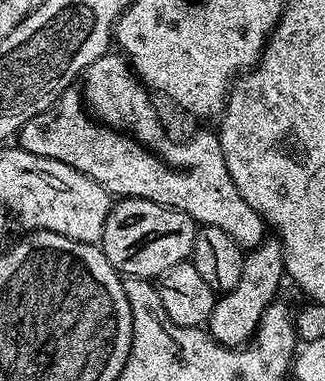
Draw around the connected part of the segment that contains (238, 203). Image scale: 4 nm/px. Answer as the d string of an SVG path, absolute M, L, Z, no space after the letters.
M108 51L89 63L89 67L79 73L79 78L49 108L33 115L29 123L21 126L17 134L18 148L45 159L57 159L81 171L105 187L112 198L149 199L189 215L199 225L221 227L221 231L225 231L225 235L229 235L229 239L244 251L257 248L268 236L269 226L257 211L253 211L253 207L249 207L249 203L245 203L245 199L241 199L241 191L237 191L225 167L218 132L199 129L188 141L167 141L166 131L146 117L151 109L152 94L137 80L130 61L114 52Z

